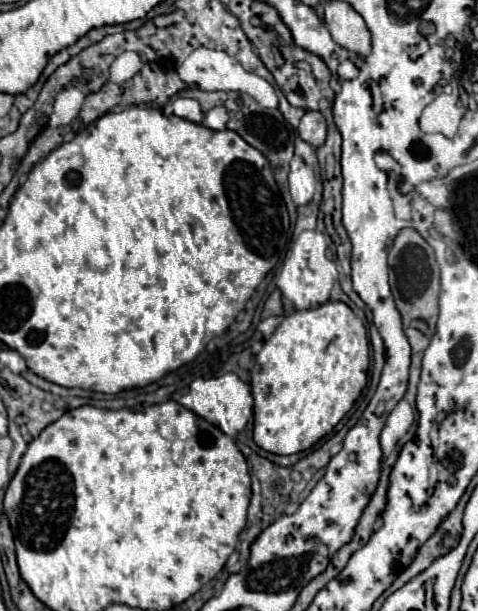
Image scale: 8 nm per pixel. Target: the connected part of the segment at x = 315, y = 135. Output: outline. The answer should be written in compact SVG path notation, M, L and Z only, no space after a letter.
M305 112L299 124L299 136L311 144L313 148L319 148L325 144L327 138L327 124L321 112Z

